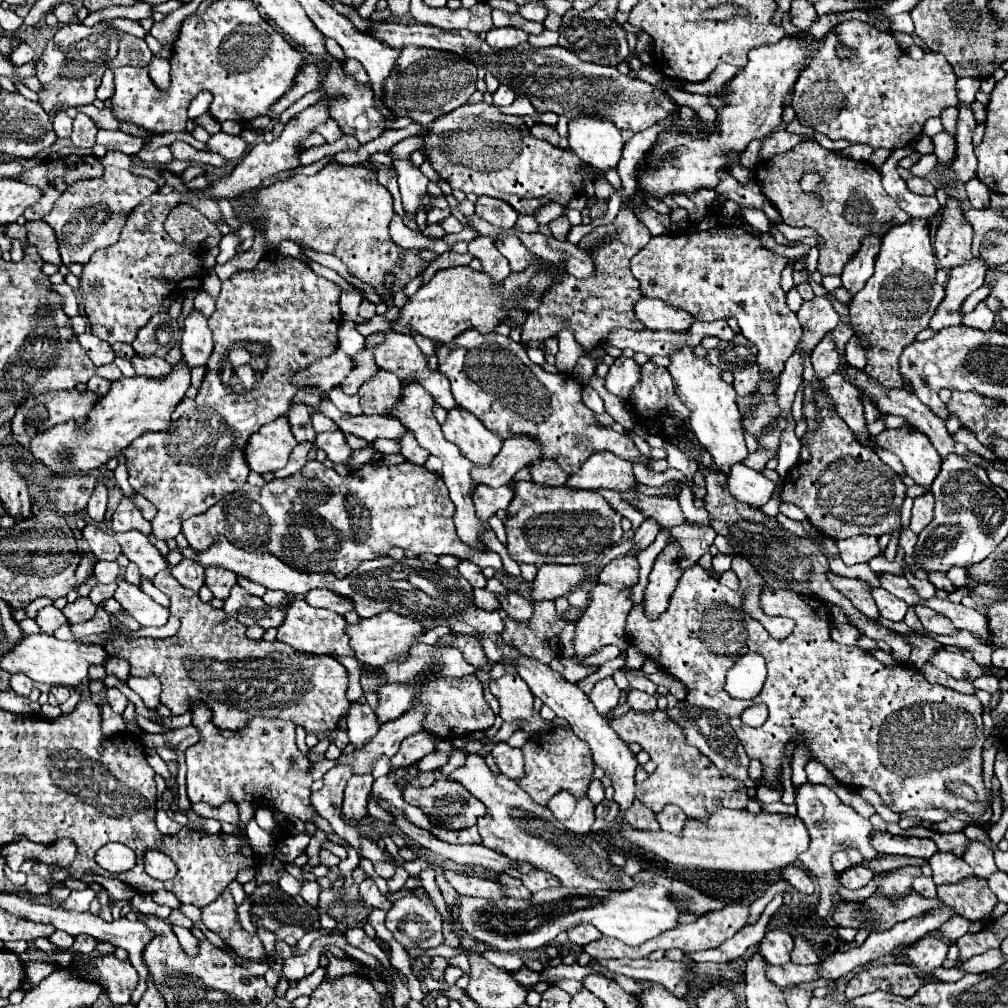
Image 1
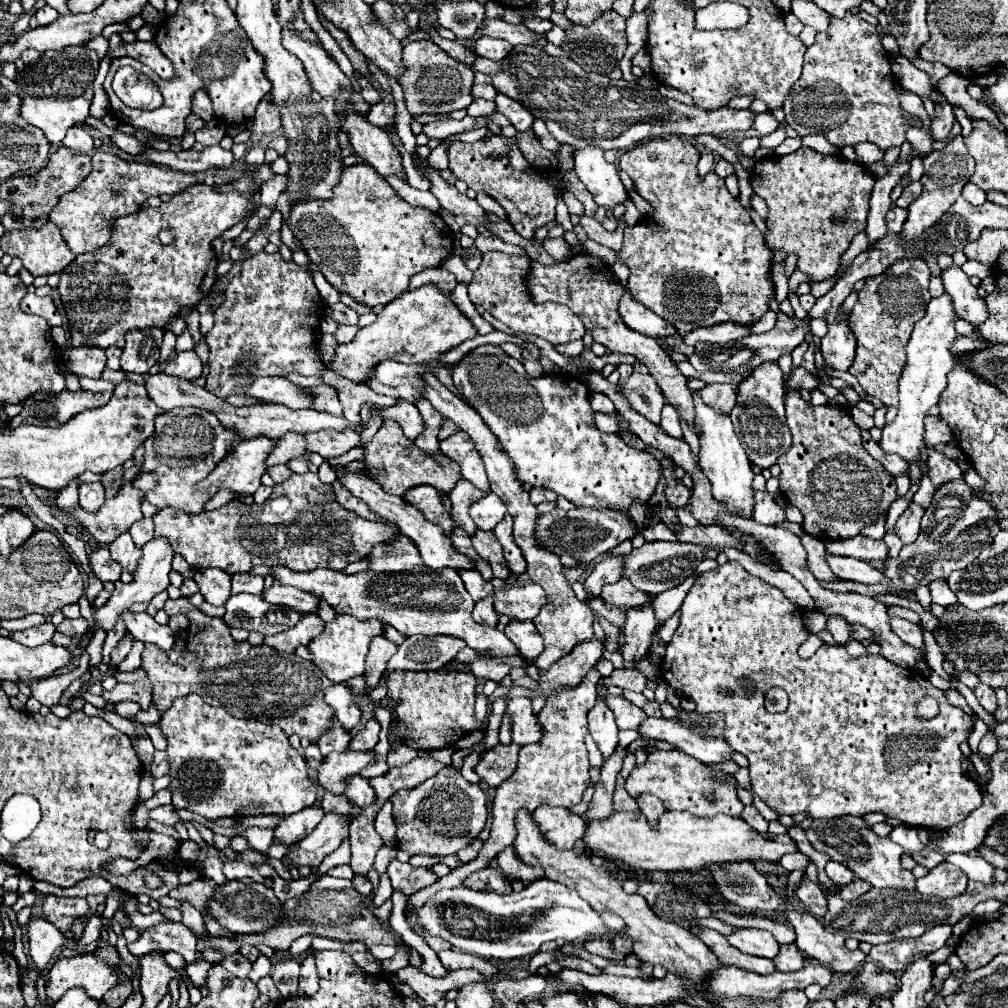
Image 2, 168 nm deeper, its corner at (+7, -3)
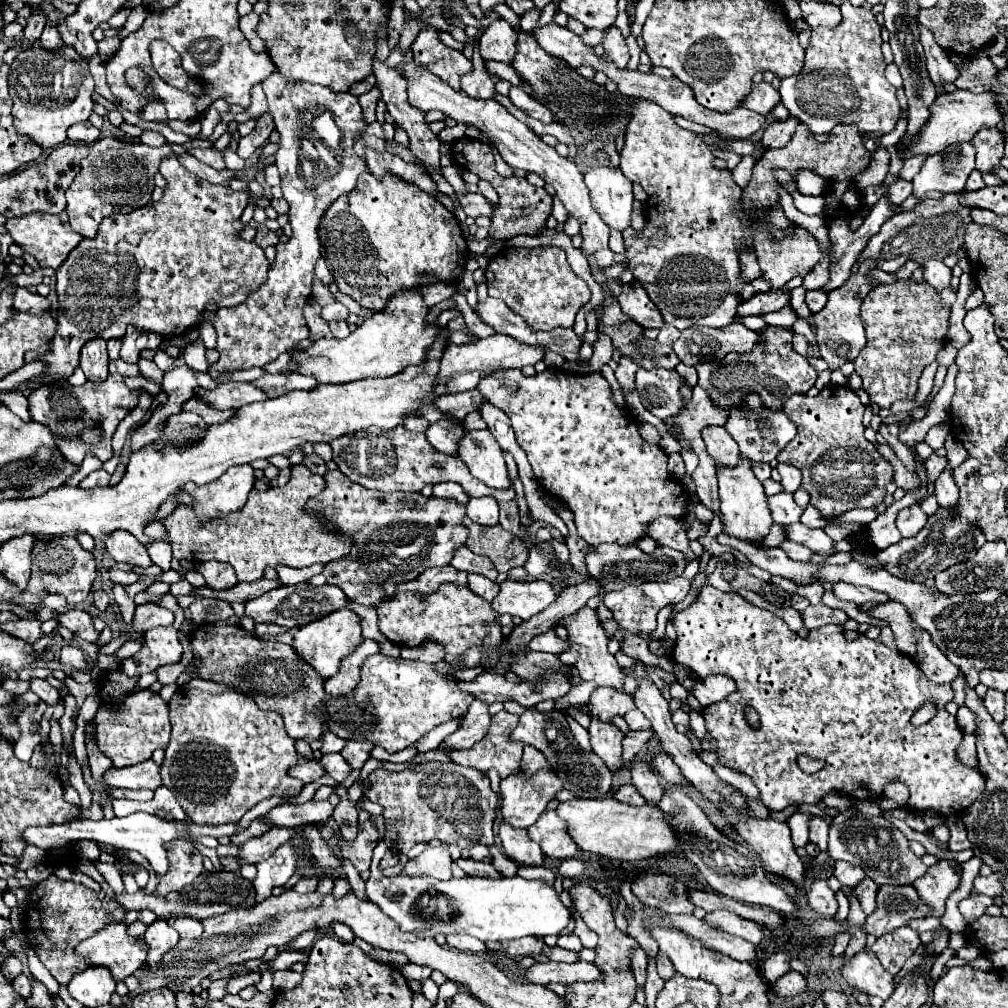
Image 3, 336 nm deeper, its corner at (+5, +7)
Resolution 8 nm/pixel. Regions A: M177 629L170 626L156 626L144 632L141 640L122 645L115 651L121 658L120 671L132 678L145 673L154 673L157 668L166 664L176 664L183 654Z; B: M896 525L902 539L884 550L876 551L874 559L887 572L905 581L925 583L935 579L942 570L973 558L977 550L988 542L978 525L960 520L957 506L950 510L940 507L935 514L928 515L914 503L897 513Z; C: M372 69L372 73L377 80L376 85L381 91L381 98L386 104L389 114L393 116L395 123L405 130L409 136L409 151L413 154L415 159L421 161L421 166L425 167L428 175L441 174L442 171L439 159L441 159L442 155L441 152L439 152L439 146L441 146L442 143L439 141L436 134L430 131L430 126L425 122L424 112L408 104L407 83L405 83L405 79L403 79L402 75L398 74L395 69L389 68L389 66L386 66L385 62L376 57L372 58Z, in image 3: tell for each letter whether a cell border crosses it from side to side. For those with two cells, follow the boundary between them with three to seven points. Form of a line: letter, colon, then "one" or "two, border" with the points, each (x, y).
A: two, border (142, 638), (144, 639), (142, 647), (122, 661)
B: two, border (928, 515), (926, 522), (915, 535), (902, 538)
C: one

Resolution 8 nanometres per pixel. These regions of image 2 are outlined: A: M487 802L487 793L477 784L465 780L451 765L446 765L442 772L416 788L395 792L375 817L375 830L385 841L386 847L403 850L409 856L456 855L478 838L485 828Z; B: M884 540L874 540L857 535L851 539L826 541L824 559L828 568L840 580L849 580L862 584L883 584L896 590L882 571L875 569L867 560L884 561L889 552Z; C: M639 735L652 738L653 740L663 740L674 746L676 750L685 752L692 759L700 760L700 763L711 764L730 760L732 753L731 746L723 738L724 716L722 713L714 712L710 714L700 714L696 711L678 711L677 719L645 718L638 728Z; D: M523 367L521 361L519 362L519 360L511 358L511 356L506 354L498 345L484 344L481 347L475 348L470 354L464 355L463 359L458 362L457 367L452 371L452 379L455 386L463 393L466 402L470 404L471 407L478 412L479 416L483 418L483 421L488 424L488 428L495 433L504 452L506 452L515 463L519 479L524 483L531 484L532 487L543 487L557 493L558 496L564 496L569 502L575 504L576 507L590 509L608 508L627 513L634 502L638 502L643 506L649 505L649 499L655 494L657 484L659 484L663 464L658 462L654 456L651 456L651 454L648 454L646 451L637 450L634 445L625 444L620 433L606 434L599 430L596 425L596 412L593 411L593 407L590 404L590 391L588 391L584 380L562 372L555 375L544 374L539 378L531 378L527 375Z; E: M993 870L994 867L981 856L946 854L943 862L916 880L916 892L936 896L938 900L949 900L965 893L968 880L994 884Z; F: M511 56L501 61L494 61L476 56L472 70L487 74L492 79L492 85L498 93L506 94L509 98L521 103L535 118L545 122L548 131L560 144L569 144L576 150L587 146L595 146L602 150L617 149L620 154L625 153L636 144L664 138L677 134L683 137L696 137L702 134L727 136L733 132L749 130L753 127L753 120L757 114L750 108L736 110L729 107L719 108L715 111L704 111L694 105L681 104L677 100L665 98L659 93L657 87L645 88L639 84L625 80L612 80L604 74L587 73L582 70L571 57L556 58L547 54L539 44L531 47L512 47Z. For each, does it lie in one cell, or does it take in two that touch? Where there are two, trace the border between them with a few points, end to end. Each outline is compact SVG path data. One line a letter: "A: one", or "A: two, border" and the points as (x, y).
A: two, border (389, 799), (395, 824), (395, 848)
B: two, border (825, 551), (836, 552), (839, 555), (856, 557), (866, 561)
C: one
D: one
E: two, border (944, 861), (946, 860), (956, 865), (968, 879)
F: one

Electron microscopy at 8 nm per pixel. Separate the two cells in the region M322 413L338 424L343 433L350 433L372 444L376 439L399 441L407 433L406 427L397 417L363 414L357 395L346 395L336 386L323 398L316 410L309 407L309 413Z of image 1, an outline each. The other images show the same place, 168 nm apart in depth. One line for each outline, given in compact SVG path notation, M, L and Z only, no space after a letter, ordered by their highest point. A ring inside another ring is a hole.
M336 386L326 395L331 401L331 404L336 406L341 413L348 414L350 416L357 416L363 414L362 407L359 403L358 394L357 395L346 395L342 389Z
M327 397L323 398L317 410L311 406L309 407L309 413L312 415L316 411L330 417L330 419L338 424L339 430L342 430L343 433L350 433L356 437L361 437L369 444L372 444L376 439L399 441L407 433L406 427L402 425L402 422L397 417L366 414L350 416L341 413L336 406L331 404Z

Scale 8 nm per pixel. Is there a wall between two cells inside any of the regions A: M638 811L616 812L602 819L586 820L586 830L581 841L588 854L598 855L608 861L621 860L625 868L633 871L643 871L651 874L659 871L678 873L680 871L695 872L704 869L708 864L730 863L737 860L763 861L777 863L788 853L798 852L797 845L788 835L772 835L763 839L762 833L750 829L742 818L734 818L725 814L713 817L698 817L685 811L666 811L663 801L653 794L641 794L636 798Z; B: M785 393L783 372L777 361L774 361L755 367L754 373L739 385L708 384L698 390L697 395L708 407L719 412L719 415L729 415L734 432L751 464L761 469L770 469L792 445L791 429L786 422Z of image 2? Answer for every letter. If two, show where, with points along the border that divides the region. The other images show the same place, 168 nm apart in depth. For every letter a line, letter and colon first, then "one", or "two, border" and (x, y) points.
A: two, border (638, 811), (646, 817), (650, 824), (654, 825), (666, 811)
B: two, border (737, 385), (735, 389), (735, 403), (729, 415)

